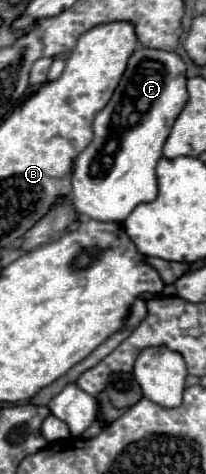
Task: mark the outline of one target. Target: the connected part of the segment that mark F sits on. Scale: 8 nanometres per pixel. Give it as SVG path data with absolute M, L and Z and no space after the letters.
M139 47L127 63L127 69L117 85L111 101L95 115L93 131L95 137L91 145L75 159L73 167L73 193L71 203L73 209L85 219L107 219L107 221L125 221L127 215L145 201L155 199L157 195L157 177L155 167L157 161L163 157L163 145L169 137L171 125L183 111L189 95L187 95L187 65L181 55L163 51L163 49L149 49Z

